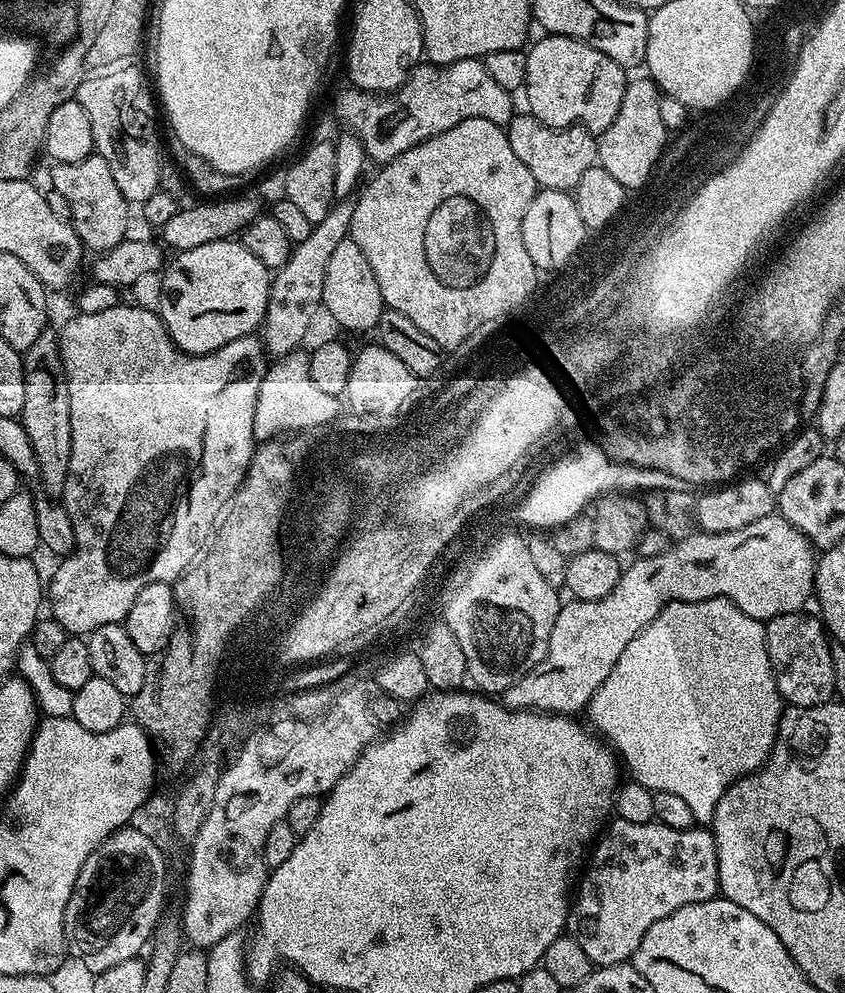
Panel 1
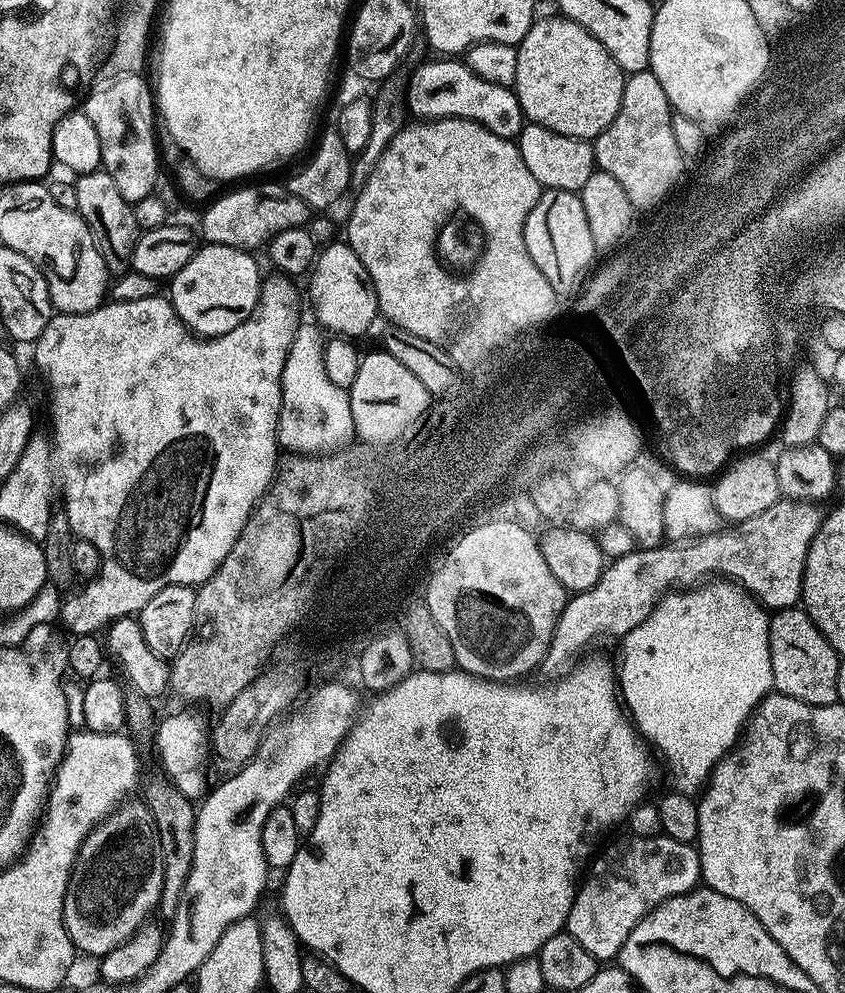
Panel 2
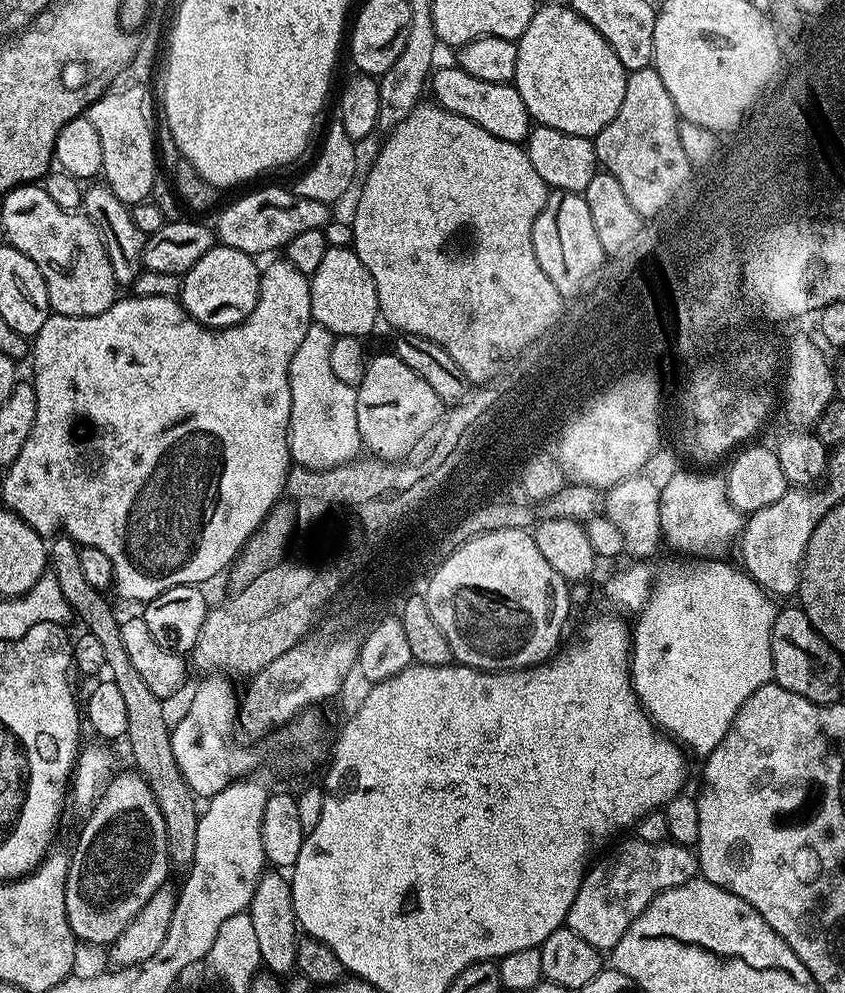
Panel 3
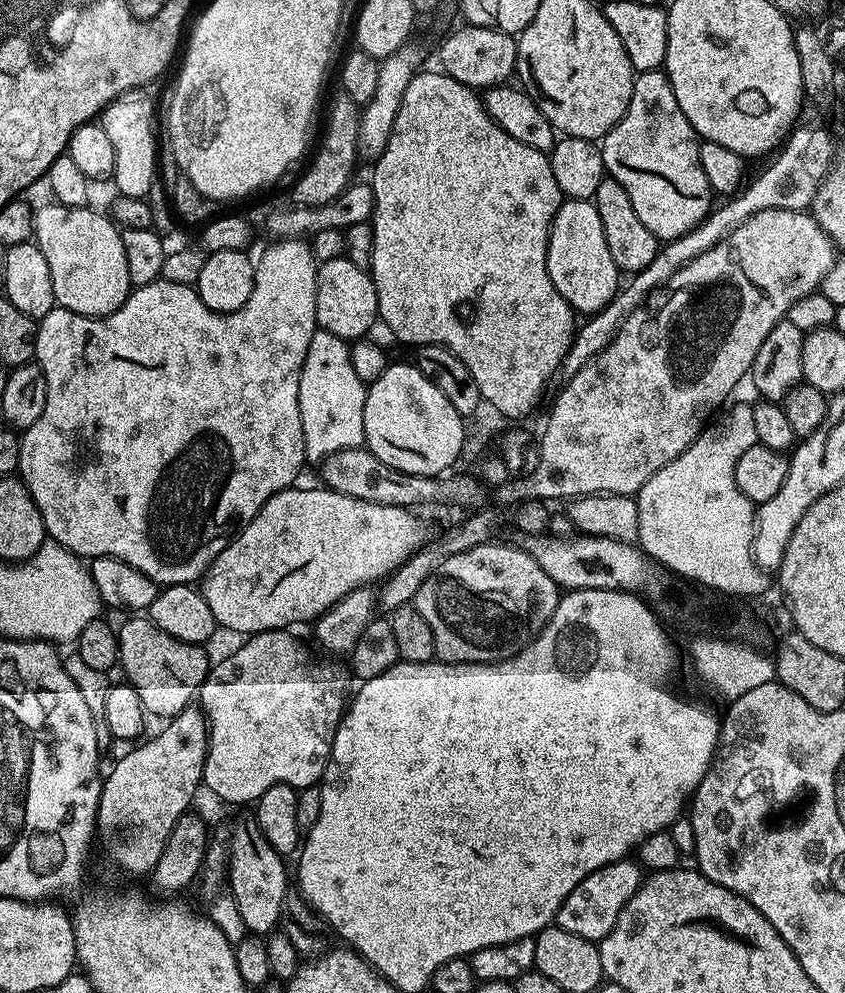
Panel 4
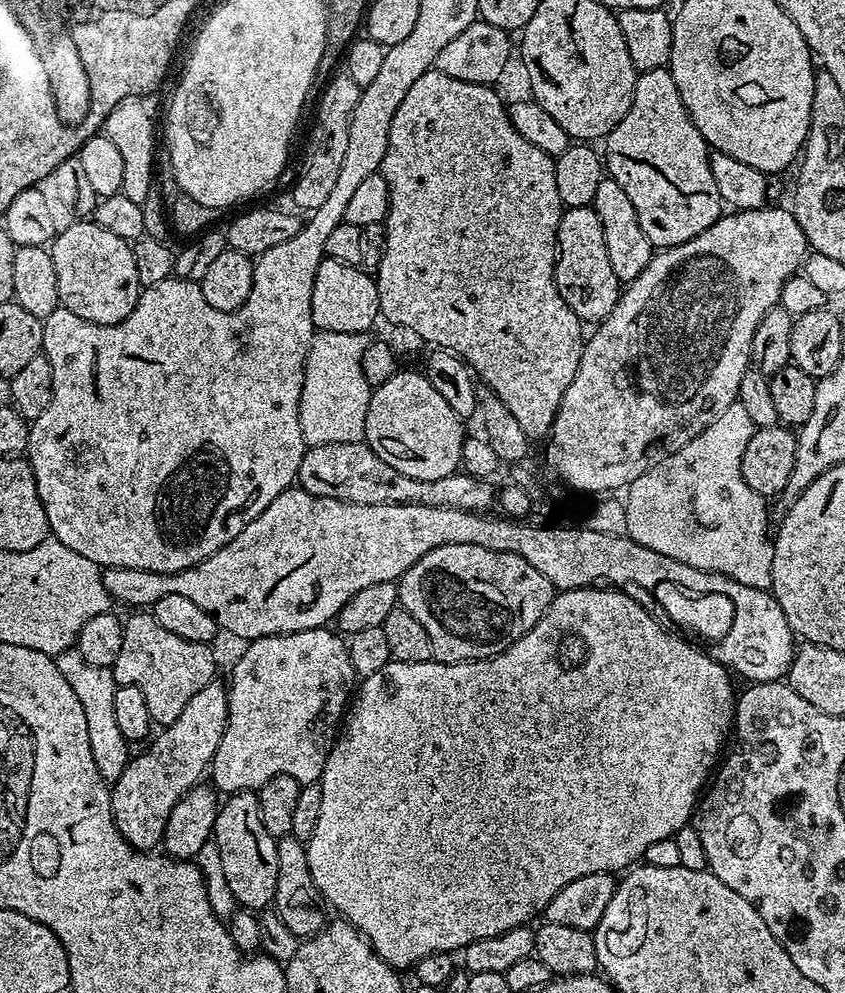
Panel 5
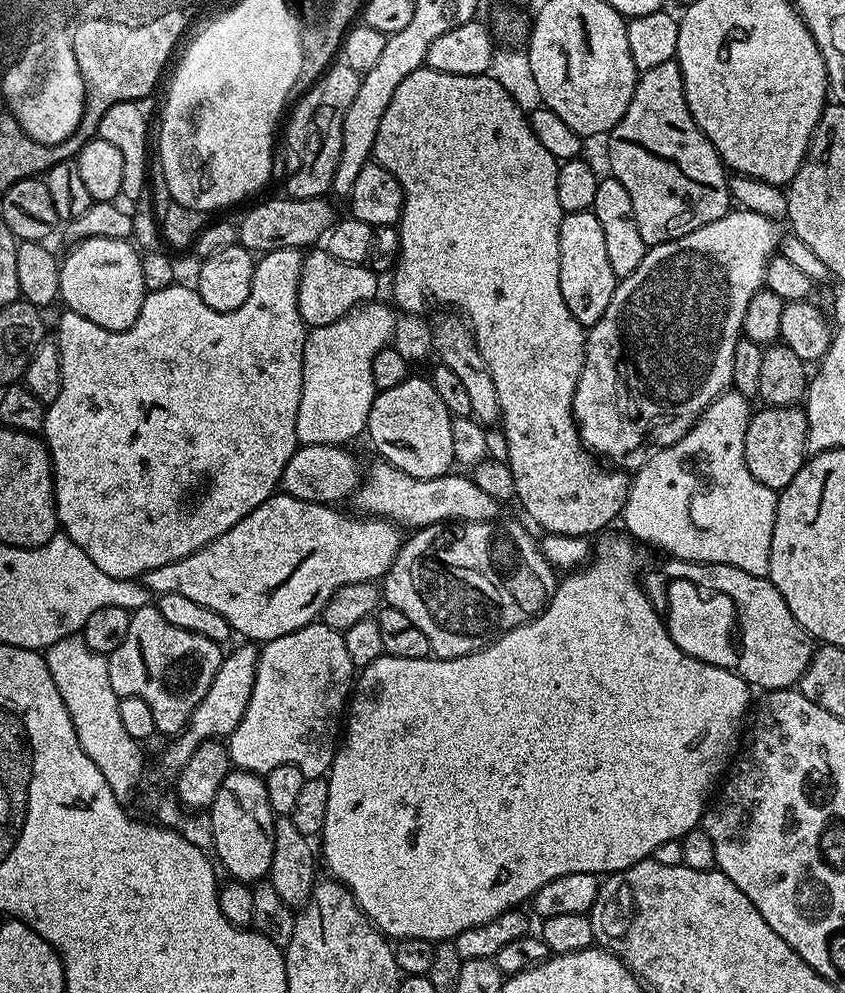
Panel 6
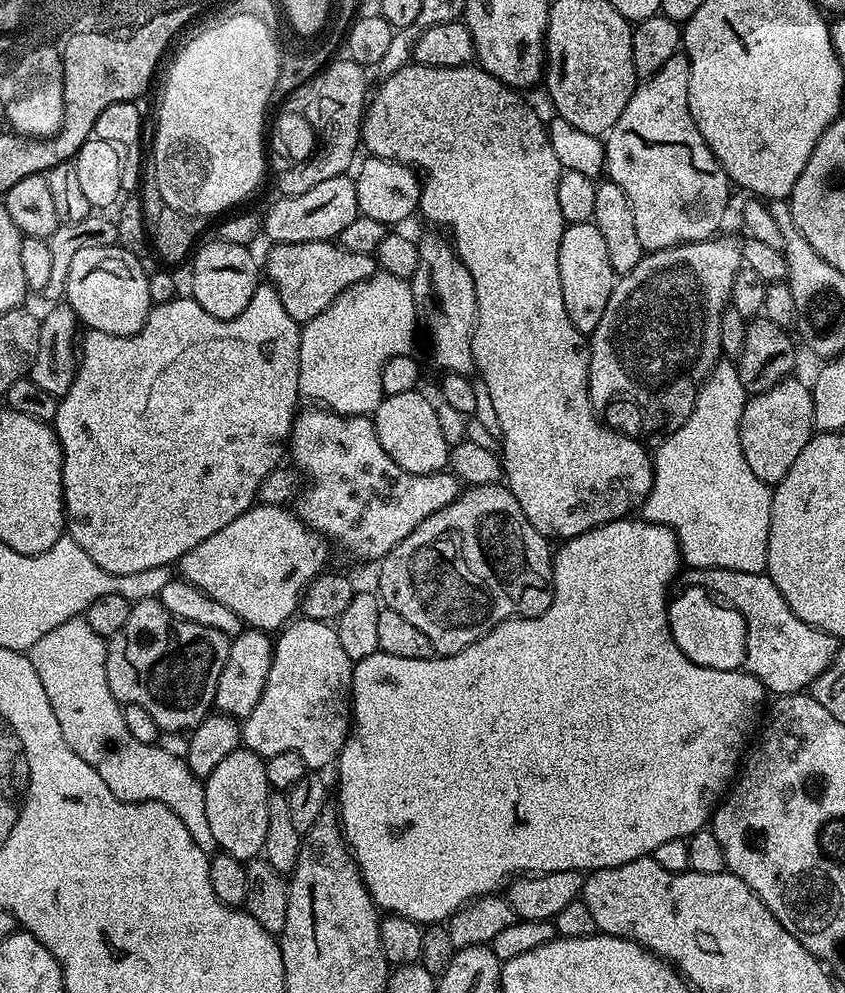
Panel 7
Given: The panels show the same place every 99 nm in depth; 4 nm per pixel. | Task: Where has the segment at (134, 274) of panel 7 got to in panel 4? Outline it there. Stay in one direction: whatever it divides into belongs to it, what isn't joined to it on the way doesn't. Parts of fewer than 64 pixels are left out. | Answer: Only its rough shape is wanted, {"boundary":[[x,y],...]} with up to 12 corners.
{"boundary":[[92,206],[34,212],[59,307],[109,316],[133,289],[121,229]]}

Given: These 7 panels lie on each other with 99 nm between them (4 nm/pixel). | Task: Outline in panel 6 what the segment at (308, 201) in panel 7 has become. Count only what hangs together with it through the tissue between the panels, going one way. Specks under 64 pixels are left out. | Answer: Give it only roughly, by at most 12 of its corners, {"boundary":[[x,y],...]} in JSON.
{"boundary":[[331,199],[264,200],[238,220],[256,254],[327,237]]}

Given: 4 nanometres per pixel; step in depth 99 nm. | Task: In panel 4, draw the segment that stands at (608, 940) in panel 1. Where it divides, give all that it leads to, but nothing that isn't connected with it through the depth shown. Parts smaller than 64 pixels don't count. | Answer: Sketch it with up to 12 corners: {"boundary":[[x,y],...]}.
{"boundary":[[635,859],[594,870],[554,924],[599,942],[640,889]]}

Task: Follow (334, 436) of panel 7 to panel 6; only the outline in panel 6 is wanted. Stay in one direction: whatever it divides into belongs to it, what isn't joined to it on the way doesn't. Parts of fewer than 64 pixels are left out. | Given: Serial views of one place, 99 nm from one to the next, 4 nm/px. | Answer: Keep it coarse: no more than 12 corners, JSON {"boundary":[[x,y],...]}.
{"boundary":[[367,466],[355,511],[404,530],[495,521],[471,475]]}

